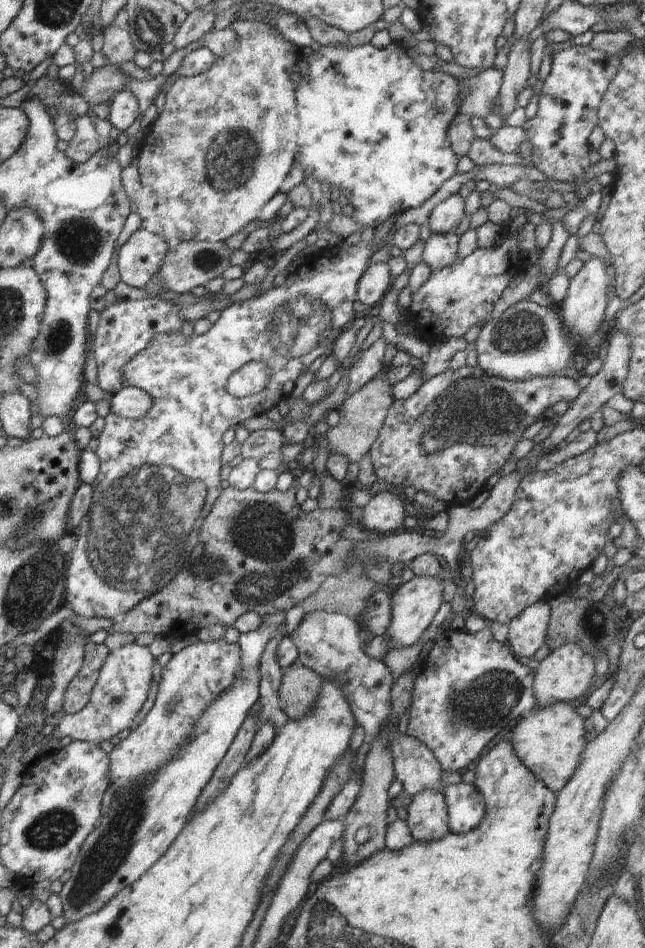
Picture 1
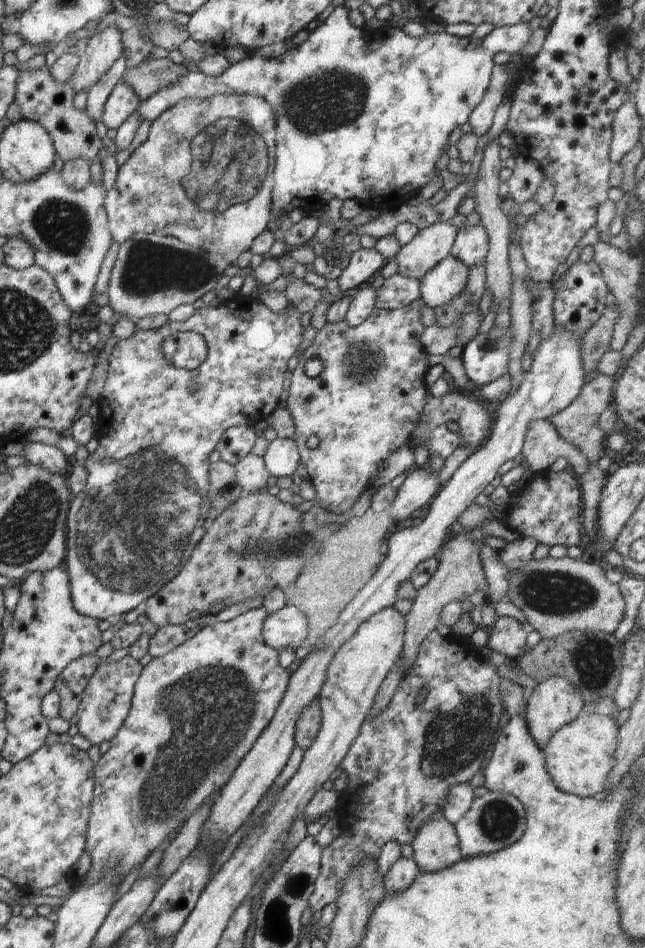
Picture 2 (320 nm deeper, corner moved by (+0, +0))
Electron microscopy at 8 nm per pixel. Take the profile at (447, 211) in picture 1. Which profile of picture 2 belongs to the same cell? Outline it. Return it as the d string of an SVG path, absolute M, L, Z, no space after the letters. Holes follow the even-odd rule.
M438 222L420 229L416 237L396 254L398 273L419 281L450 255L459 228L450 222Z

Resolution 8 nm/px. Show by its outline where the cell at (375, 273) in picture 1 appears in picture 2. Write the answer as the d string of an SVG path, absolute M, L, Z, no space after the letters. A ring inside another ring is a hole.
M360 247L351 254L348 265L338 278L340 290L346 292L366 284L369 278L375 278L386 264L387 261L378 250Z

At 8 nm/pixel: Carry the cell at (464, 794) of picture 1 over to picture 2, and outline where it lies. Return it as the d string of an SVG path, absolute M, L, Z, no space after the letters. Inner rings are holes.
M493 791L484 794L481 798L475 798L470 810L454 825L463 858L493 854L506 846L511 846L524 834L525 827L526 814L519 800L514 796Z

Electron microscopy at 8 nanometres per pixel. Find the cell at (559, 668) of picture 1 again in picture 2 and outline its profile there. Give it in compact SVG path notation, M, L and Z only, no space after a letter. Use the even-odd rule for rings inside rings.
M550 676L544 682L538 683L533 691L525 706L525 720L530 736L534 738L540 749L544 749L558 728L573 722L583 714L584 703L580 690L562 676Z

